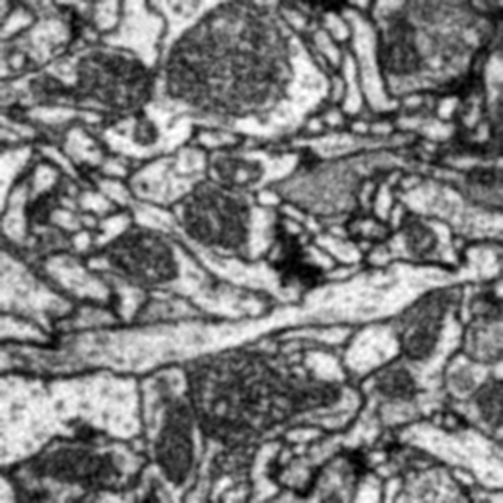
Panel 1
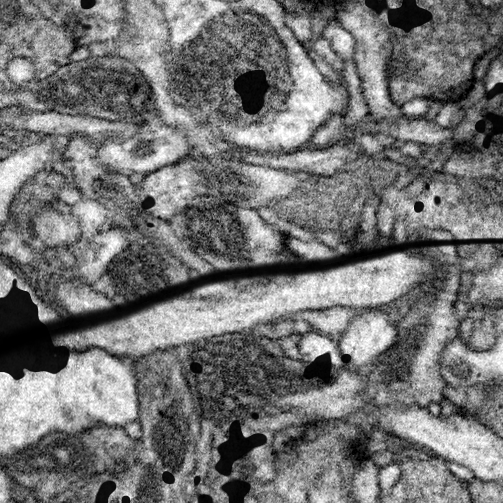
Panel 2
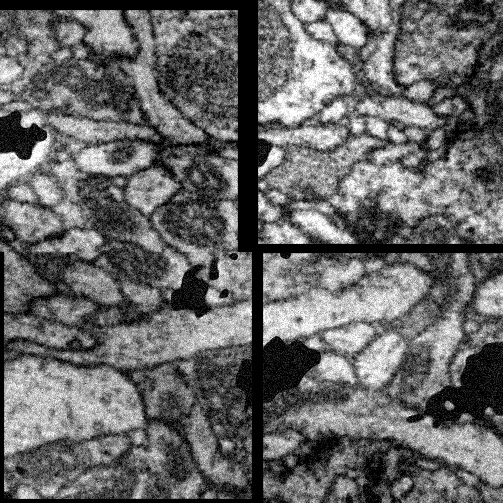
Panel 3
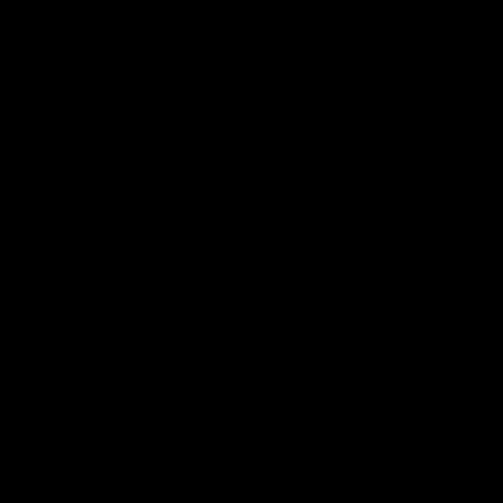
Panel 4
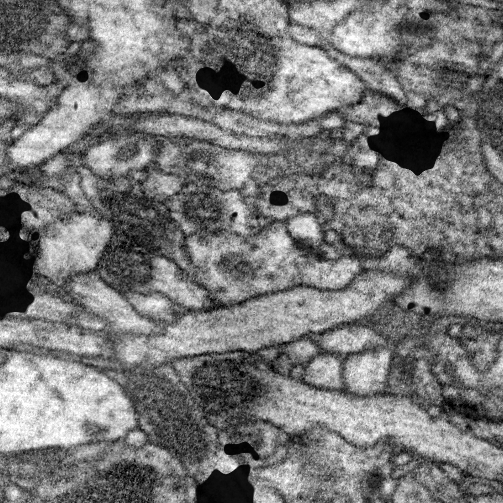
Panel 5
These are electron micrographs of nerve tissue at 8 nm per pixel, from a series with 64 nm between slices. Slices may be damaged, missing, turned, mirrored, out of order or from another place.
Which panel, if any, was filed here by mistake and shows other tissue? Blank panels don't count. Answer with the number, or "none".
none

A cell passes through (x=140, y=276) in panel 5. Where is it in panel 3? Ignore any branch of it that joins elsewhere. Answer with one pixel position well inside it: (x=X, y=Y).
(x=139, y=254)

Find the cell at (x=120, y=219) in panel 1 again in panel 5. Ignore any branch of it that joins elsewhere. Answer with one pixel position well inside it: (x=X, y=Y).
(x=73, y=245)

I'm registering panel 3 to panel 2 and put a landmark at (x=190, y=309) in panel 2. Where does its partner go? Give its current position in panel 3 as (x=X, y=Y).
(x=198, y=322)

